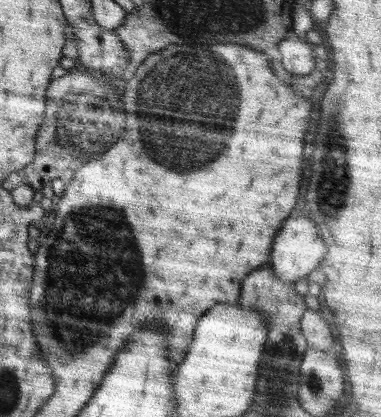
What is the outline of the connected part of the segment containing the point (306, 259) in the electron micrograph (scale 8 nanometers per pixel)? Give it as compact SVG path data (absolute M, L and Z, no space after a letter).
M306 216L288 218L272 244L272 254L270 254L268 262L274 275L282 282L296 283L320 266L322 259L326 256L326 251L327 244L321 236L318 236L318 228L310 218L306 218Z

